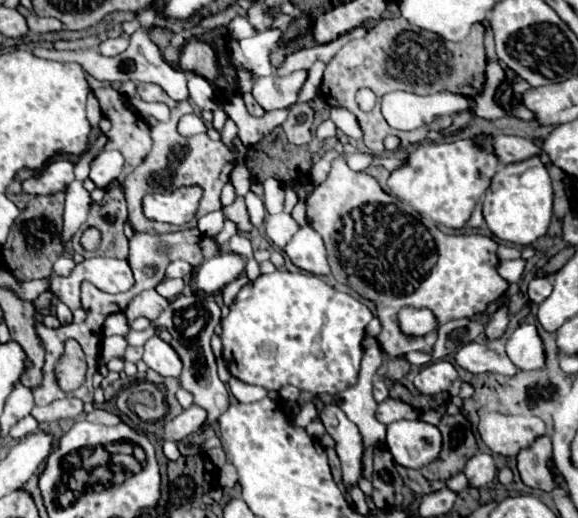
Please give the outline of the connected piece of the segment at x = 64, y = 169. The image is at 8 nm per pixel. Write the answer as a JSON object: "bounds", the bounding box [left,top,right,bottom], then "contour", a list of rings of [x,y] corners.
{"bounds":[23,160,73,196],"contour":[[[55,160],[41,170],[39,176],[23,182],[23,190],[29,194],[49,196],[51,192],[63,192],[73,181],[73,164],[67,160]]]}

